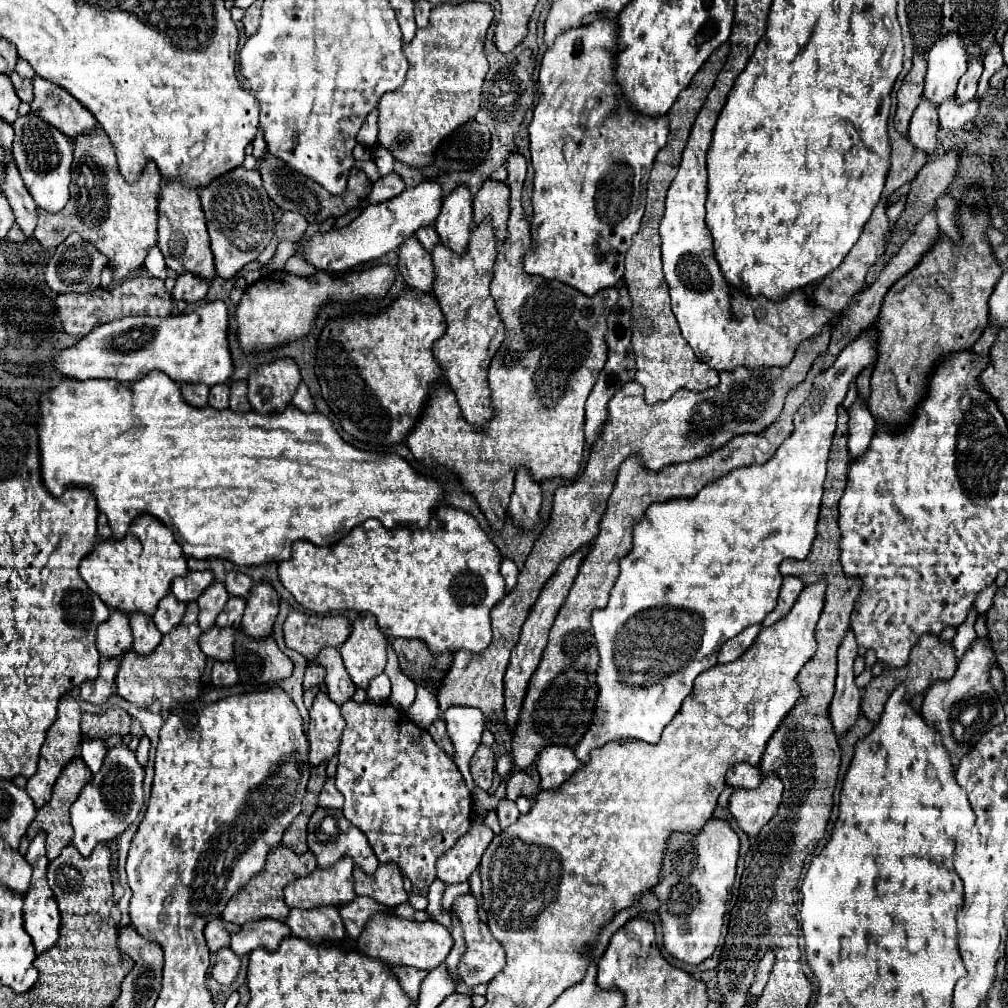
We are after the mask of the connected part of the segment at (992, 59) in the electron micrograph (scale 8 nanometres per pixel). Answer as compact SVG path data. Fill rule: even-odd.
M995 42L993 44L993 48L987 52L989 56L985 56L985 60L983 60L983 64L985 64L985 70L983 70L983 74L981 74L981 78L979 78L979 90L977 90L977 100L981 100L981 96L987 92L987 88L989 88L989 78L1005 64L1003 62L1003 54L1001 54L1001 48L999 48L999 44Z

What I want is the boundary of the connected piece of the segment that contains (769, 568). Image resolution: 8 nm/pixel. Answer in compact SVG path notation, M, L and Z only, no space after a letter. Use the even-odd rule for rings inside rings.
M871 328L863 330L859 334L859 338L853 340L853 344L849 344L835 360L835 364L831 368L827 368L825 372L821 372L815 378L813 384L813 392L811 396L803 402L803 406L799 408L799 412L795 414L793 420L793 432L791 436L779 446L779 450L773 454L773 458L761 466L743 466L737 470L731 470L727 476L723 476L721 480L715 480L711 484L707 484L695 498L675 498L675 500L667 500L667 502L657 502L651 504L645 512L645 516L635 524L633 530L633 550L621 560L621 566L627 568L627 574L619 574L611 596L609 596L609 604L605 606L605 610L595 610L591 624L593 624L593 634L597 638L597 646L599 646L599 670L597 670L597 682L599 682L599 698L597 698L597 708L595 708L595 718L593 718L593 726L587 730L587 734L583 736L583 740L575 746L575 754L577 758L587 764L587 760L591 758L591 750L599 748L607 742L619 742L619 740L627 740L627 738L637 738L637 740L645 740L645 742L659 742L659 736L663 732L663 728L675 718L675 714L681 708L681 702L691 694L693 690L693 680L707 668L717 664L717 652L719 648L729 640L735 638L741 630L745 630L751 624L761 624L765 620L765 616L777 606L777 596L781 590L781 572L779 572L779 564L787 558L793 560L803 560L803 556L809 554L811 544L815 540L815 526L817 526L817 516L819 516L819 506L821 506L821 496L823 496L823 480L825 480L825 464L827 464L827 454L829 454L829 446L835 434L835 422L837 422L837 410L841 406L841 402L847 396L849 384L867 368L867 366L875 366L877 362L877 334L875 338L871 338Z

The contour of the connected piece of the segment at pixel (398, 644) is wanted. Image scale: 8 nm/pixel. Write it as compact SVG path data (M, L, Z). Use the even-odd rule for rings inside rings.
M395 638L391 646L397 654L399 668L405 676L409 676L415 682L429 682L433 684L435 692L439 690L443 678L447 676L453 664L453 652L433 656L427 644L423 644L421 640L407 638Z

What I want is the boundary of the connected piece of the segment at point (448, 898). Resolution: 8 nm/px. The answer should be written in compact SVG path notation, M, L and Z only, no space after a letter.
M468 881L459 884L447 885L442 898L444 911L449 912L454 899L456 899L458 896L462 894L466 894L469 892L470 892L470 884Z

